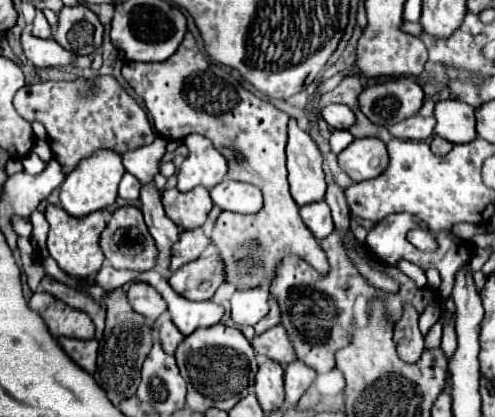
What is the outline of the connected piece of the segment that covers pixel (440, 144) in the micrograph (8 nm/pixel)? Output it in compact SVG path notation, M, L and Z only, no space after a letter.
M434 135L432 143L430 143L430 149L432 149L432 153L434 153L434 155L446 155L452 147L454 147L454 145L452 145L450 141L446 141L446 139L438 137L438 135Z

